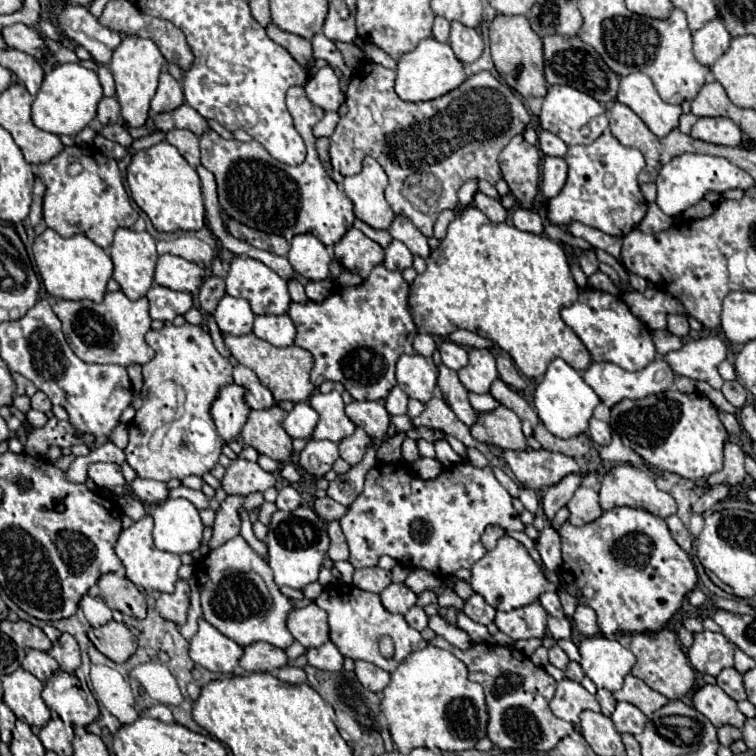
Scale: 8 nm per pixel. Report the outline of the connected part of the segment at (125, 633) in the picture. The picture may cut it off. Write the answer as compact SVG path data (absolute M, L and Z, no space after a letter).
M110 620L100 628L92 628L88 638L112 662L126 662L136 652L136 636L116 620Z

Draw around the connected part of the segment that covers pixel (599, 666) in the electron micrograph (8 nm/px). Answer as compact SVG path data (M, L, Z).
M604 636L584 638L580 642L580 654L586 676L598 686L610 692L622 688L624 676L636 662L636 656L626 650L618 640L608 640Z

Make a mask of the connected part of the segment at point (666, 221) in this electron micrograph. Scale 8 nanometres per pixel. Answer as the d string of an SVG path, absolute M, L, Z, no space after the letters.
M650 204L648 206L648 214L644 216L644 220L638 224L638 230L646 232L646 234L652 234L652 232L664 232L672 226L672 218L666 216L658 204Z

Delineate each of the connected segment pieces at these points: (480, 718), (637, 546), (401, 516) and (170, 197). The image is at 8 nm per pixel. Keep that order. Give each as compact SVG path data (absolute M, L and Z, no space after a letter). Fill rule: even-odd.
M432 644L412 652L392 672L392 680L384 688L380 710L402 754L420 746L430 750L438 748L442 752L462 752L474 748L474 744L486 736L488 714L482 686L468 680L466 666L452 652Z
M614 508L580 528L564 522L558 528L558 534L562 538L562 566L558 568L562 588L578 606L590 606L596 612L598 628L608 638L616 638L626 632L654 634L664 630L674 612L680 610L684 596L696 586L698 578L690 556L674 542L666 522L646 510Z
M404 462L380 466L368 470L364 492L340 518L354 568L376 566L378 558L388 554L408 570L424 568L438 578L446 578L460 568L472 568L486 554L480 546L480 534L486 526L494 524L508 532L524 530L512 506L512 496L494 478L490 466L474 468L460 462L434 480L422 480ZM380 466L386 466L386 470L380 470Z
M168 142L140 150L132 156L128 166L128 188L132 200L148 214L158 232L200 230L206 226L206 210L200 192L200 178L196 170L182 158L182 154Z

